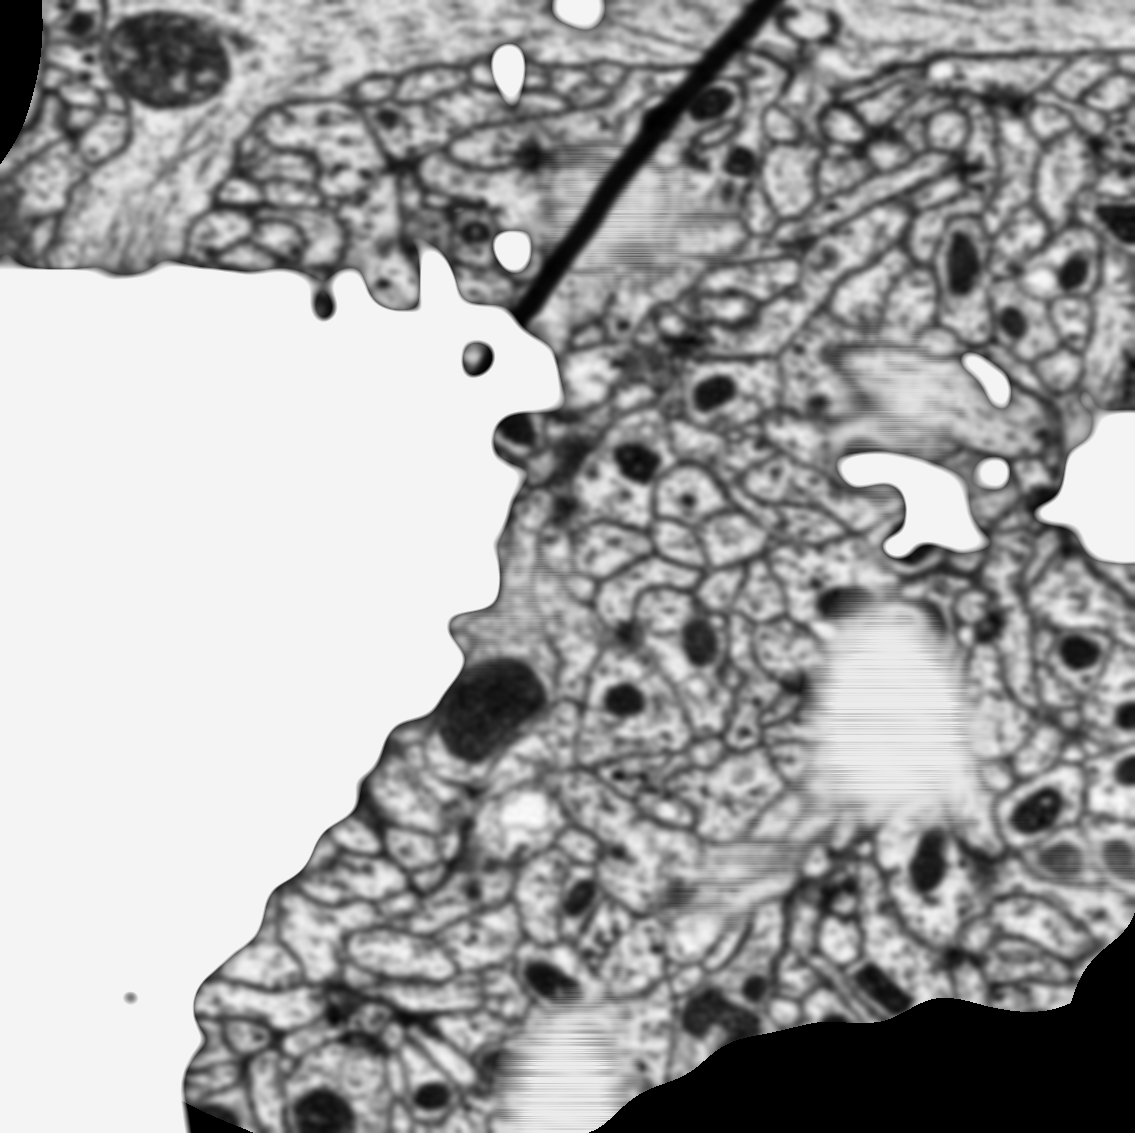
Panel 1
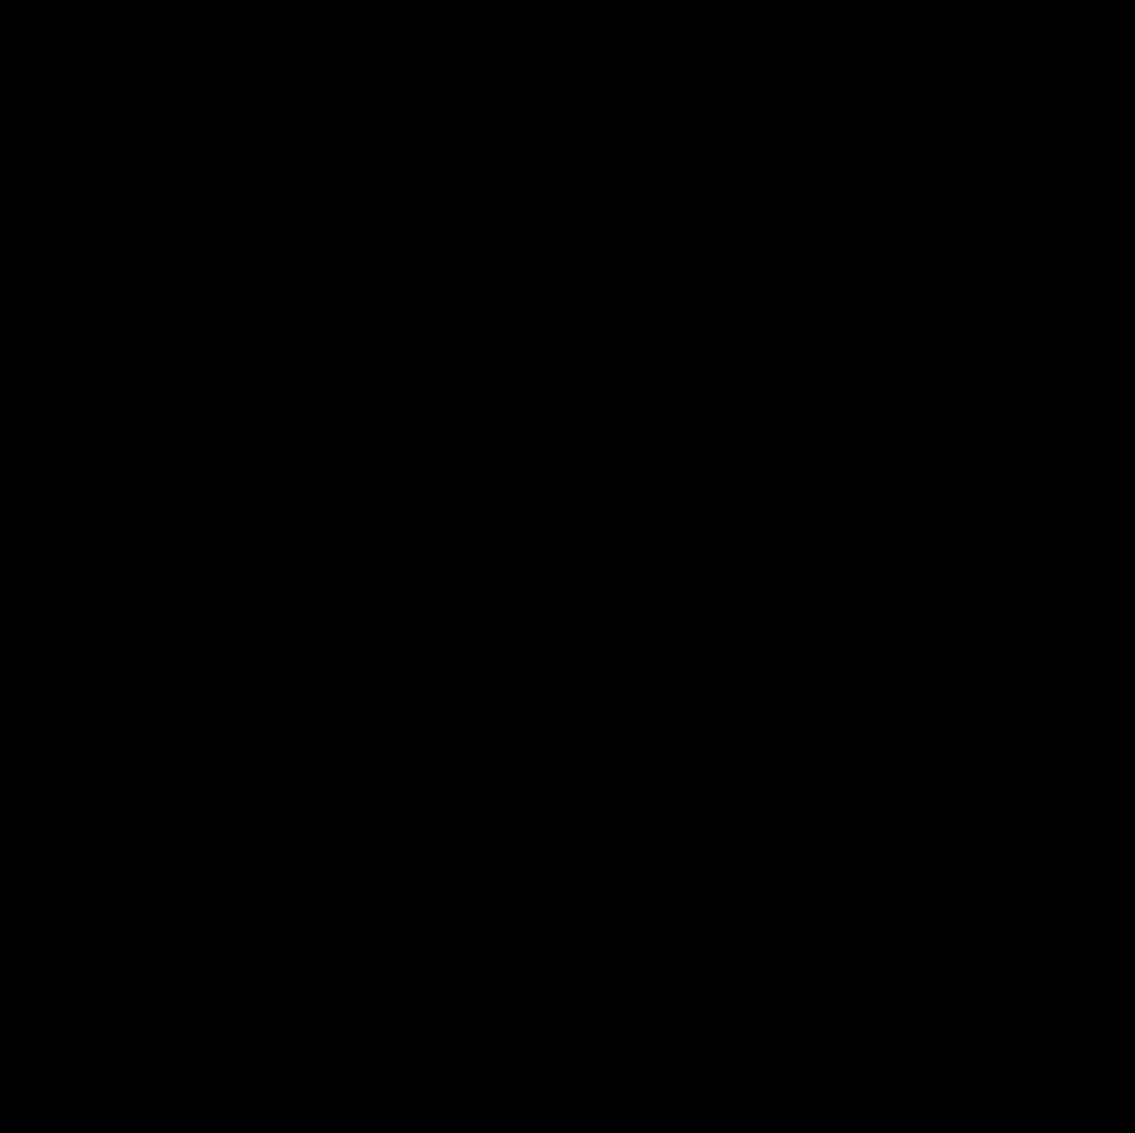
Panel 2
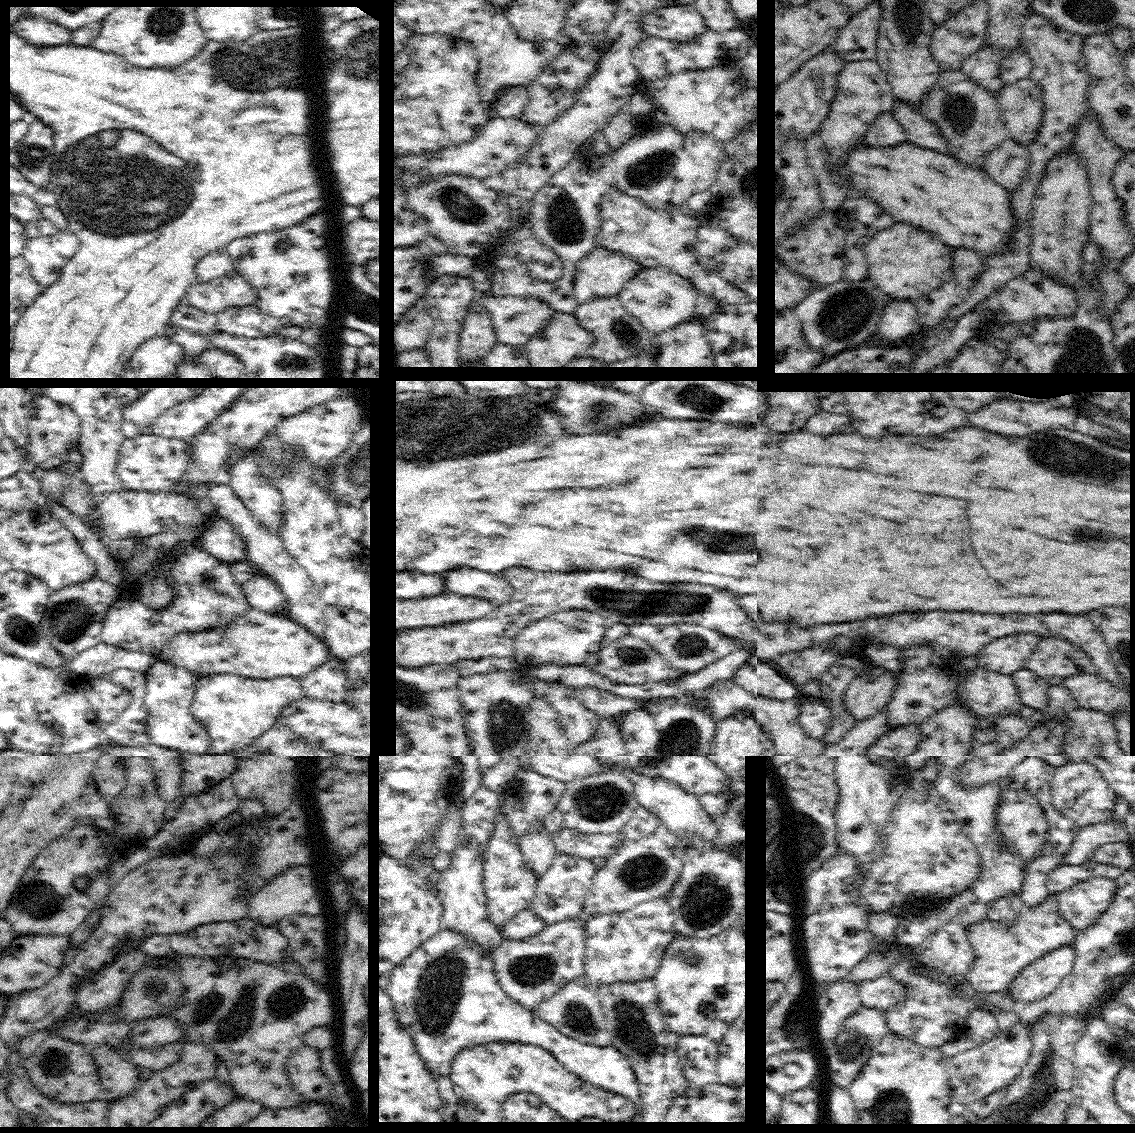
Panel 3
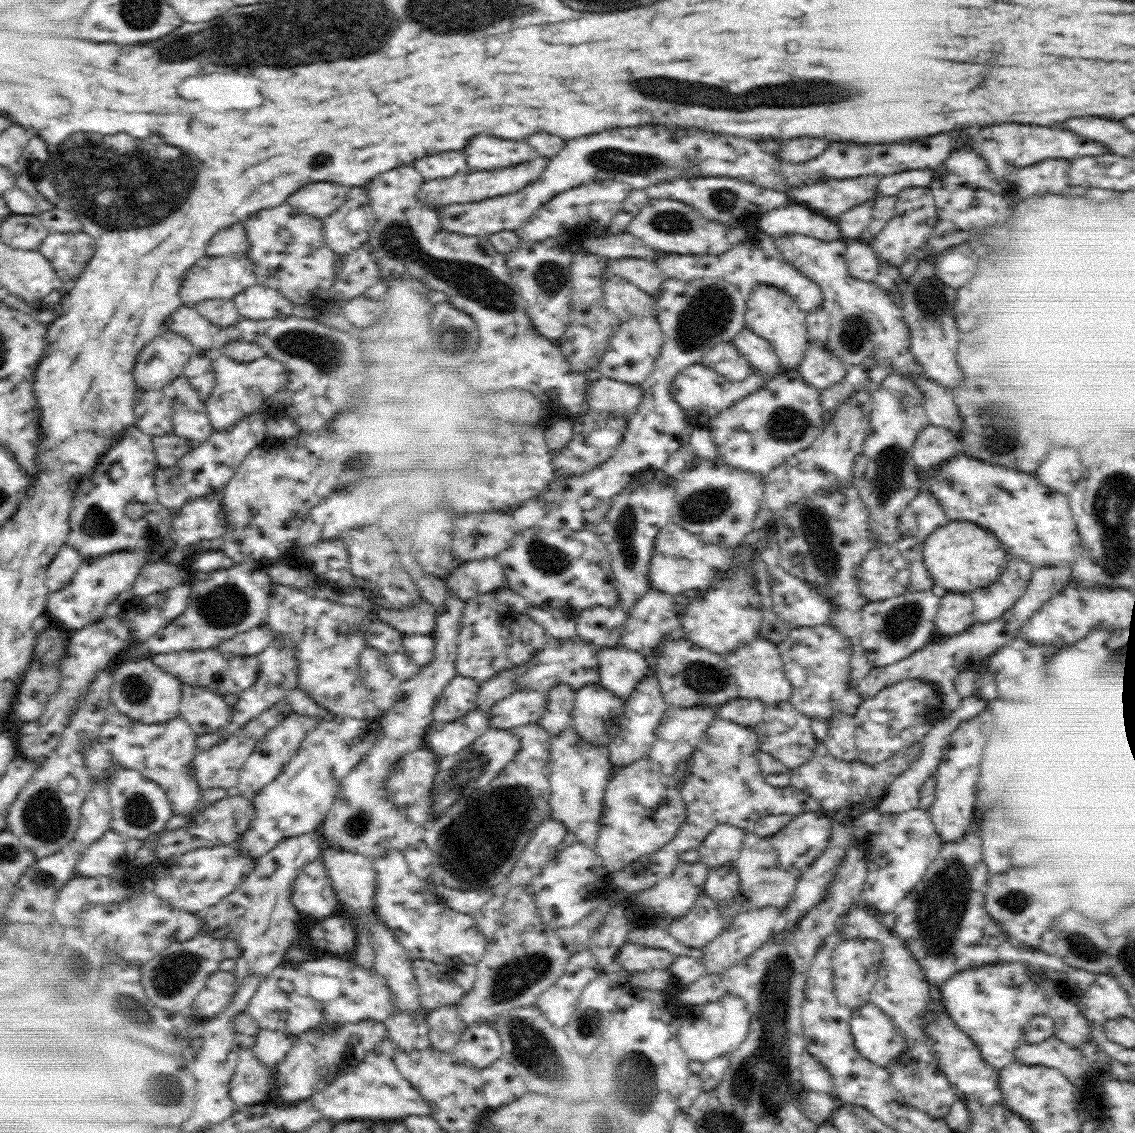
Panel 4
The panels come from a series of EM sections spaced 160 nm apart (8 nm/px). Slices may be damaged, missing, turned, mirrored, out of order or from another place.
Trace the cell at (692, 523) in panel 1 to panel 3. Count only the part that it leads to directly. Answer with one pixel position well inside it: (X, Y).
(603, 274)

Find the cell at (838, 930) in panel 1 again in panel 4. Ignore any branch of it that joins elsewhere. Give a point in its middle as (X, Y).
(875, 1038)

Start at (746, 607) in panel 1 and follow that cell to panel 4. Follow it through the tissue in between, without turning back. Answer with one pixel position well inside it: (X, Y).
(758, 673)

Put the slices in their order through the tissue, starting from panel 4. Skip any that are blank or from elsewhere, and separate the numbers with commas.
4, 3, 1

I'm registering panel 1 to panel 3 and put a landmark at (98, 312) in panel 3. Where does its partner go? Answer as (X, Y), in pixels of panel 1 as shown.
(158, 192)

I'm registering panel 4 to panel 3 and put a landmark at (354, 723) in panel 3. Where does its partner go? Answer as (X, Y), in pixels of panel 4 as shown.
(444, 1063)

